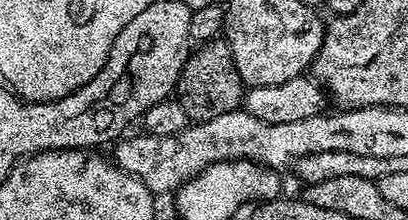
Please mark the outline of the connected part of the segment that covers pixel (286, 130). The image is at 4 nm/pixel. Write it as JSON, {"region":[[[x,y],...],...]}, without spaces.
{"region":[[[238,108],[211,120],[189,124],[189,127],[179,132],[172,131],[167,136],[142,134],[120,139],[114,147],[113,160],[121,170],[135,175],[155,196],[161,196],[167,192],[174,193],[213,163],[243,159],[270,168],[280,168],[283,165],[286,167],[294,158],[314,155],[313,150],[297,150],[297,146],[309,146],[309,142],[313,142],[309,122],[313,122],[313,134],[317,134],[317,138],[321,138],[321,134],[341,134],[341,130],[333,130],[333,112],[322,112],[286,124],[268,124]]]}

